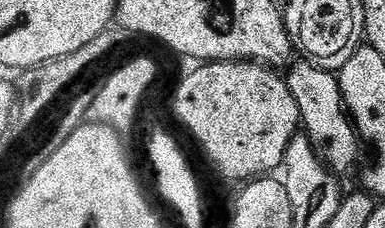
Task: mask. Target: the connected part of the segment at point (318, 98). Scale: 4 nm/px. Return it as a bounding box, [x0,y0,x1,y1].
[285,59,362,175]

